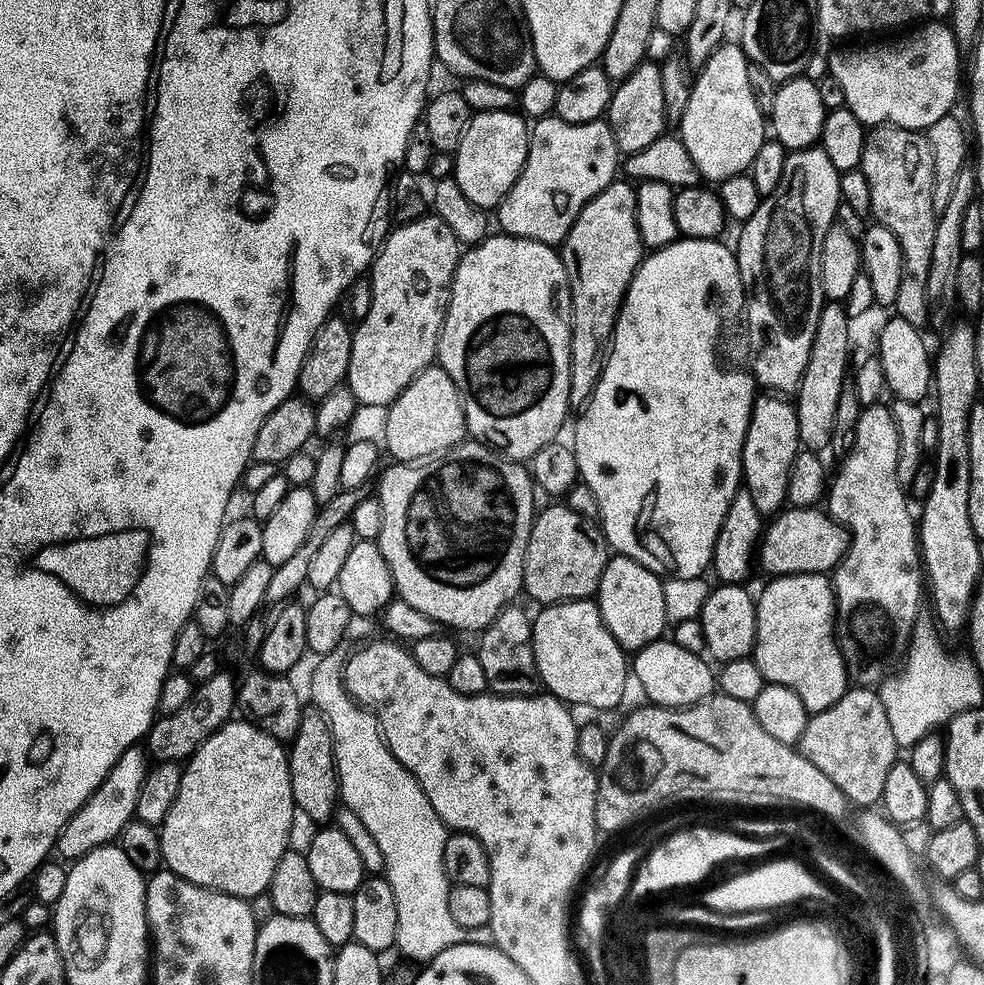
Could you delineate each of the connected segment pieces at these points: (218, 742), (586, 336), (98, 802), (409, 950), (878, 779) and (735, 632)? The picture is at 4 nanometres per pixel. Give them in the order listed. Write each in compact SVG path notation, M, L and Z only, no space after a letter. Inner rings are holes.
M229 722L224 728L218 729L187 761L186 767L183 769L181 789L178 790L177 800L158 833L163 863L166 865L167 871L173 872L176 876L181 876L184 880L189 880L191 884L197 884L203 888L212 888L216 892L226 893L227 896L237 896L240 900L252 902L255 901L255 896L260 896L263 892L265 895L272 887L274 870L278 870L278 862L283 858L285 852L289 851L288 839L292 836L292 823L295 822L296 816L298 817L298 809L292 789L292 779L290 778L289 753L286 751L285 745L251 722L236 723Z
M609 183L600 196L593 196L562 245L569 257L580 255L580 269L577 272L575 269L574 272L574 331L570 378L572 408L576 410L587 405L603 376L610 341L616 331L617 315L628 287L646 259L646 249L636 217L636 188L631 183L623 183Z
M138 746L126 750L118 766L114 766L106 782L98 786L90 802L86 802L86 806L82 806L82 810L78 810L74 818L70 818L55 847L58 856L60 852L61 861L75 862L94 850L115 845L123 837L128 825L137 819L136 811L139 808L140 796L150 773L149 759L144 752L142 754L141 750L143 752L143 749Z
M320 668L312 676L312 700L315 711L319 712L332 728L332 746L336 750L336 773L340 775L340 799L343 807L336 815L336 824L340 832L354 845L354 850L361 855L365 873L380 876L388 867L386 879L396 895L398 912L398 948L401 948L412 960L428 962L439 952L450 950L454 946L473 943L471 931L458 922L454 922L454 914L450 914L448 894L450 881L444 865L446 844L450 835L448 825L438 818L434 806L426 798L422 786L394 758L384 741L384 733L380 724L367 708L361 706L348 694L345 673L339 668ZM433 924L436 929L431 932L428 927Z
M853 687L830 710L815 713L806 726L802 751L855 807L868 810L879 805L886 778L898 762L898 747L879 691Z
M741 492L727 512L726 522L723 523L723 530L720 531L719 542L716 544L713 556L714 572L728 585L712 591L698 624L699 627L704 627L704 640L708 643L709 652L707 655L713 661L721 660L724 666L747 661L756 647L757 601L746 589L739 588L736 584L742 583L749 576L752 564L754 568L756 553L764 533L762 522L763 515L757 510L752 496L748 492Z

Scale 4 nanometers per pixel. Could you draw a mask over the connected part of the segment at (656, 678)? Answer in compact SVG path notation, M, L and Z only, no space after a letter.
M668 638L657 639L634 656L634 676L640 679L645 694L652 699L649 701L661 708L683 710L709 699L718 688L717 673L712 673L713 665L703 655L695 656L690 649L664 639Z

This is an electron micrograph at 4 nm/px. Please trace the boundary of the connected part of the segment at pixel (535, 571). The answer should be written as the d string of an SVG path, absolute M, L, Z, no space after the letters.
M560 502L553 503L537 515L524 563L524 592L532 595L540 606L592 600L595 592L597 595L601 591L605 583L604 571L609 571L609 568L608 542L593 521Z

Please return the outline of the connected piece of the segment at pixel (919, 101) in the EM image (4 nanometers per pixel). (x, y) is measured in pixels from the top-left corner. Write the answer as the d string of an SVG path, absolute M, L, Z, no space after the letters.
M932 22L905 44L893 48L860 48L857 52L840 52L832 60L832 76L844 91L843 103L866 126L893 124L906 130L924 132L943 125L960 96L960 55L962 49L952 33L940 22Z

